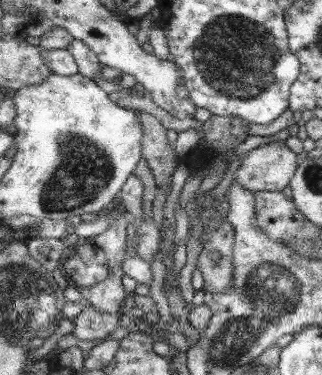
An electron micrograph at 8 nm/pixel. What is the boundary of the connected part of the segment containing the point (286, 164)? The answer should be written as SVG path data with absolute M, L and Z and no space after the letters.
M279 142L257 146L239 156L240 165L233 182L254 194L282 191L293 177L299 158Z

